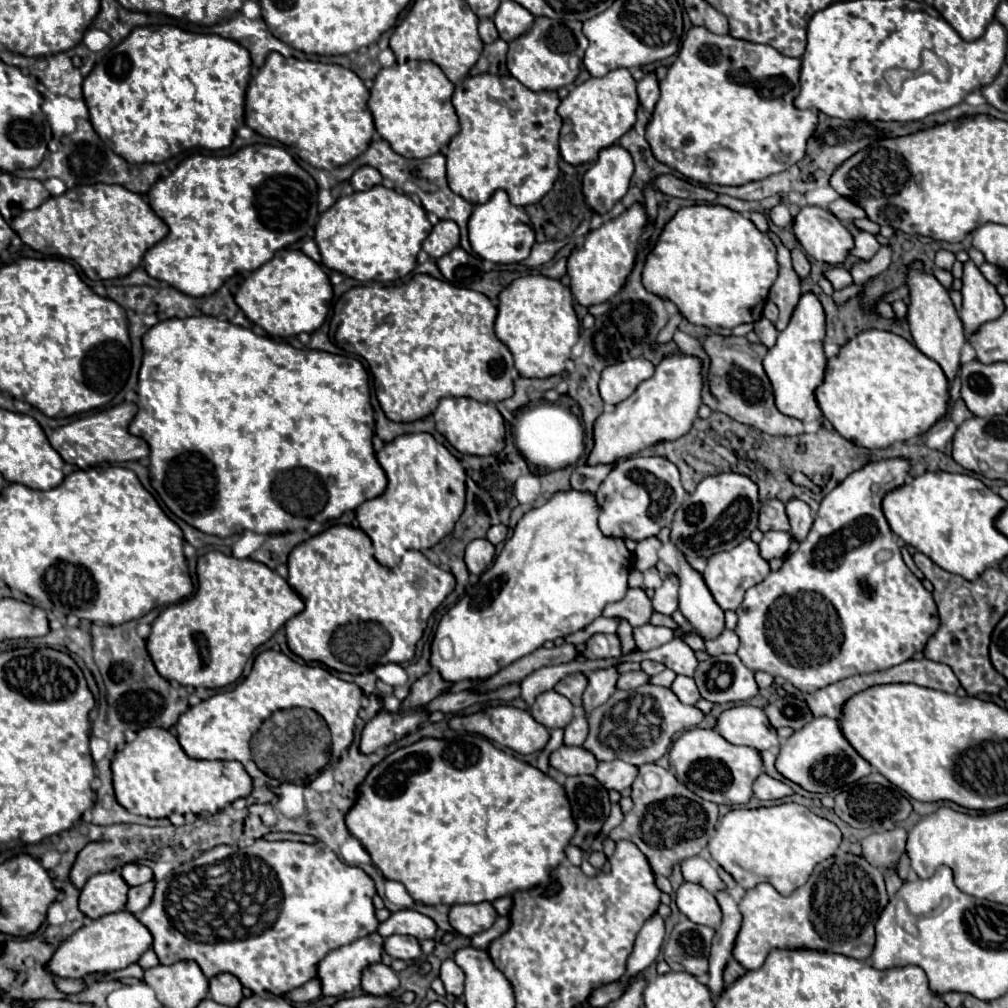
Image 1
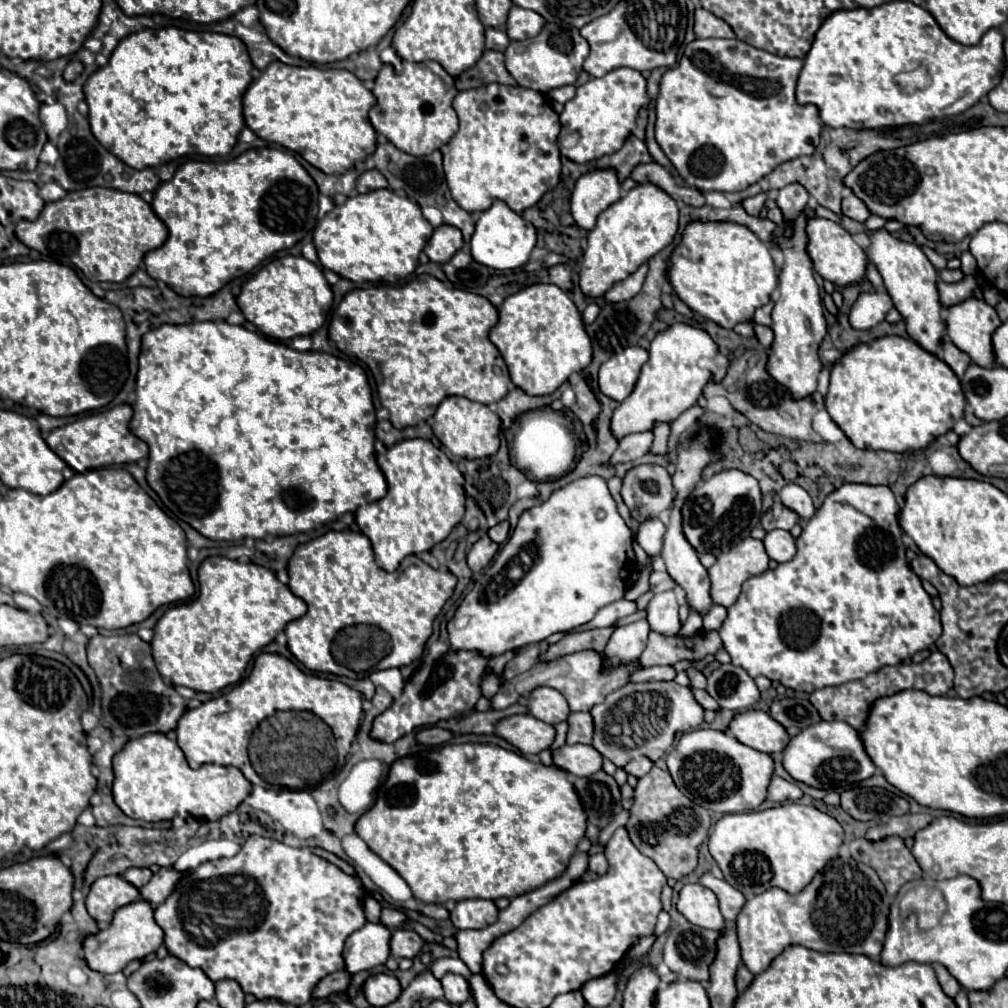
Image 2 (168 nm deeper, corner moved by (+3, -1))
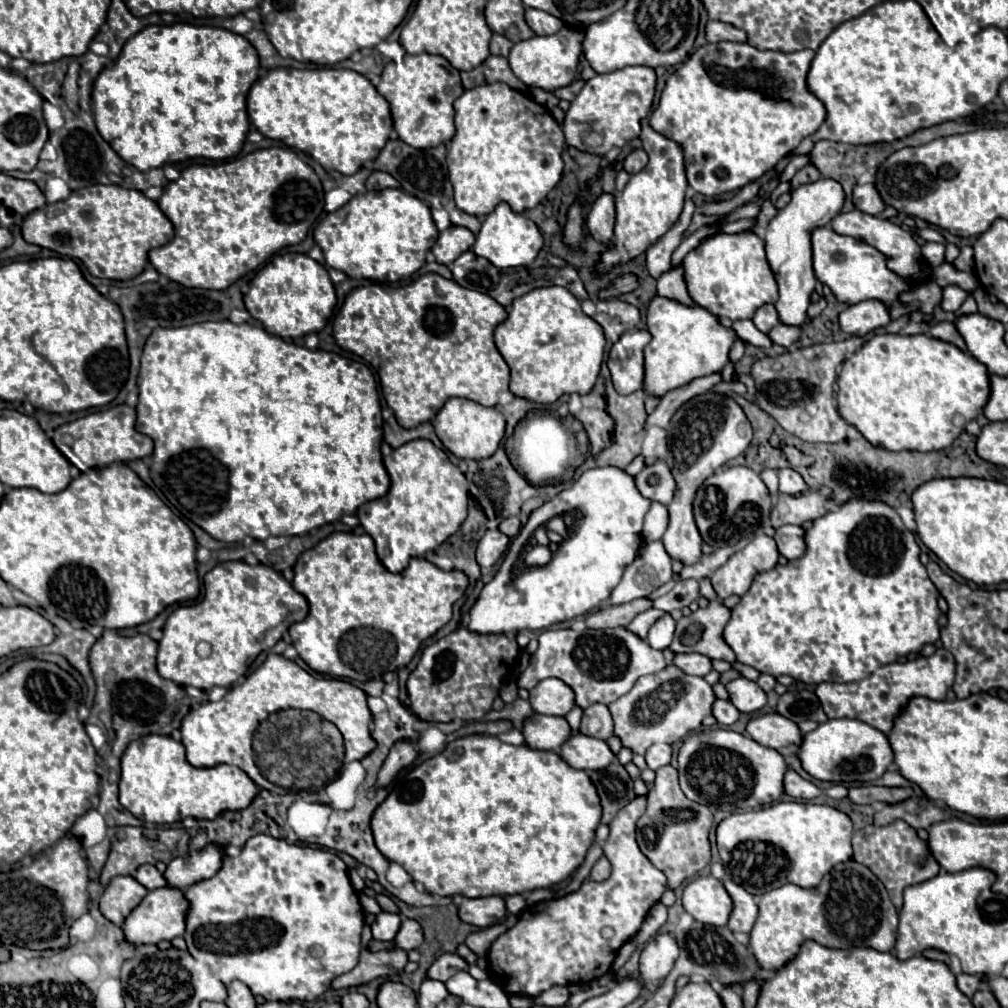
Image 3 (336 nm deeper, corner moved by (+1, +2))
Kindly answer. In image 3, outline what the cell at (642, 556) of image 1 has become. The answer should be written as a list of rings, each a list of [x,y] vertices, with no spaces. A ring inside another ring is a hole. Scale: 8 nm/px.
[[[654,502],[646,514],[642,536],[646,542],[654,542],[654,540],[660,540],[664,536],[666,528],[668,528],[668,510],[664,504]]]

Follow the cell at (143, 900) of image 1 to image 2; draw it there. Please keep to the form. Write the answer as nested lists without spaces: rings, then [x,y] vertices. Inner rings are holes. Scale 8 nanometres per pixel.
[[[162,867],[160,873],[156,873],[148,885],[140,887],[140,893],[146,901],[150,901],[152,905],[158,905],[162,901],[166,901],[168,893],[172,893],[172,889],[176,889],[176,881],[180,881],[184,873],[176,871],[174,867]]]

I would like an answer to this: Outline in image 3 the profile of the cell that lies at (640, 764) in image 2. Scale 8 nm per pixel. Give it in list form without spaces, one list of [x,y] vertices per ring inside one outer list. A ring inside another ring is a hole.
[[[654,744],[654,746],[650,746],[650,748],[646,750],[644,758],[646,758],[648,768],[658,770],[660,766],[670,764],[670,758],[672,758],[672,748],[670,748],[670,744]]]

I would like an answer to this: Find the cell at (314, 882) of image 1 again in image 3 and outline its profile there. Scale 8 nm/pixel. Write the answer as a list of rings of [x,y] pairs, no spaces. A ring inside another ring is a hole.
[[[256,834],[242,846],[242,852],[238,856],[234,856],[234,858],[224,856],[222,868],[216,872],[216,876],[190,886],[184,892],[184,898],[188,902],[186,932],[184,932],[188,952],[196,960],[204,962],[212,970],[212,974],[218,980],[222,980],[224,984],[230,984],[232,980],[240,980],[252,990],[252,994],[258,994],[264,1000],[298,1000],[298,1002],[306,1000],[306,1002],[312,1002],[312,1000],[320,998],[330,988],[330,982],[338,974],[346,974],[358,964],[360,950],[362,950],[364,910],[362,910],[362,904],[360,904],[360,898],[358,898],[356,890],[352,890],[352,882],[348,878],[348,866],[334,852],[328,852],[328,850],[322,850],[322,848],[308,848],[308,846],[288,844],[286,840],[278,840],[278,838],[272,838],[272,836],[266,836],[266,834]]]

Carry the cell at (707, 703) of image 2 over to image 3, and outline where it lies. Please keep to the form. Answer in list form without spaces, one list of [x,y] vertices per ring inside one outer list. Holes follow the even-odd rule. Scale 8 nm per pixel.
[[[716,698],[714,704],[712,704],[712,714],[714,718],[718,720],[718,724],[724,724],[724,726],[730,726],[738,720],[740,712],[728,702],[728,700],[722,700],[722,698]]]

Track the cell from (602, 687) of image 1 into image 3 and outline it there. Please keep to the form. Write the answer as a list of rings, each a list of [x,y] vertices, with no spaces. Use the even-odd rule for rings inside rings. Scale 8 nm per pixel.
[[[650,608],[650,610],[638,614],[638,616],[636,616],[628,626],[626,626],[626,630],[630,630],[632,634],[636,634],[638,638],[646,640],[646,634],[648,634],[650,626],[652,626],[652,624],[662,616],[662,614],[664,614],[662,610],[654,610],[654,608]]]

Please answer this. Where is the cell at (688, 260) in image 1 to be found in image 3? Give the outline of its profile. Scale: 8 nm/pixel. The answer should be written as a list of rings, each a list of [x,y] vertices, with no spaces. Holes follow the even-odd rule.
[[[754,232],[714,234],[684,258],[684,280],[690,298],[718,318],[752,318],[754,312],[778,300],[778,284],[764,252],[764,240]]]

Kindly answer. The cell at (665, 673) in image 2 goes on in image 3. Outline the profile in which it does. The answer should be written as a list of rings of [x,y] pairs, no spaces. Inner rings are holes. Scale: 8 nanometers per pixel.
[[[676,654],[672,664],[690,676],[704,676],[712,670],[710,660],[702,654]]]

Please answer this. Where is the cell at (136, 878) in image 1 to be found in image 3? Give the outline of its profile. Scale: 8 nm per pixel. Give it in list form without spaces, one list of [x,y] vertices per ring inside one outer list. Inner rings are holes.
[[[144,864],[138,868],[136,876],[134,876],[144,888],[148,890],[156,890],[156,888],[164,888],[166,886],[166,880],[162,878],[162,874],[156,870],[156,866],[152,864]]]

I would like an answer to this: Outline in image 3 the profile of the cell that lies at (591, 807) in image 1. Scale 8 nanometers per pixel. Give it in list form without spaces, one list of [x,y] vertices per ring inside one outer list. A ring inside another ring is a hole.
[[[618,760],[602,770],[588,772],[588,776],[600,796],[602,824],[608,824],[618,814],[618,810],[622,810],[622,806],[630,804],[632,780]]]

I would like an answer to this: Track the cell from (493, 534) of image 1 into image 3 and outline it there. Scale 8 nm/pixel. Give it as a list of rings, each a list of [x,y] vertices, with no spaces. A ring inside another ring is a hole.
[[[510,516],[510,518],[506,518],[506,520],[502,520],[502,522],[500,522],[498,530],[500,530],[502,534],[506,534],[506,536],[514,538],[514,536],[518,534],[518,530],[520,530],[520,520],[518,520],[516,516]]]

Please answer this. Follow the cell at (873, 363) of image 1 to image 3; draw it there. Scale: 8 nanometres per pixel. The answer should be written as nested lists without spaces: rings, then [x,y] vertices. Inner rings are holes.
[[[880,334],[870,338],[860,350],[844,360],[842,372],[838,374],[836,400],[840,416],[852,424],[872,446],[886,450],[932,452],[952,444],[952,440],[965,430],[965,424],[982,412],[988,394],[990,382],[986,376],[986,366],[956,346],[928,338],[924,334]]]

